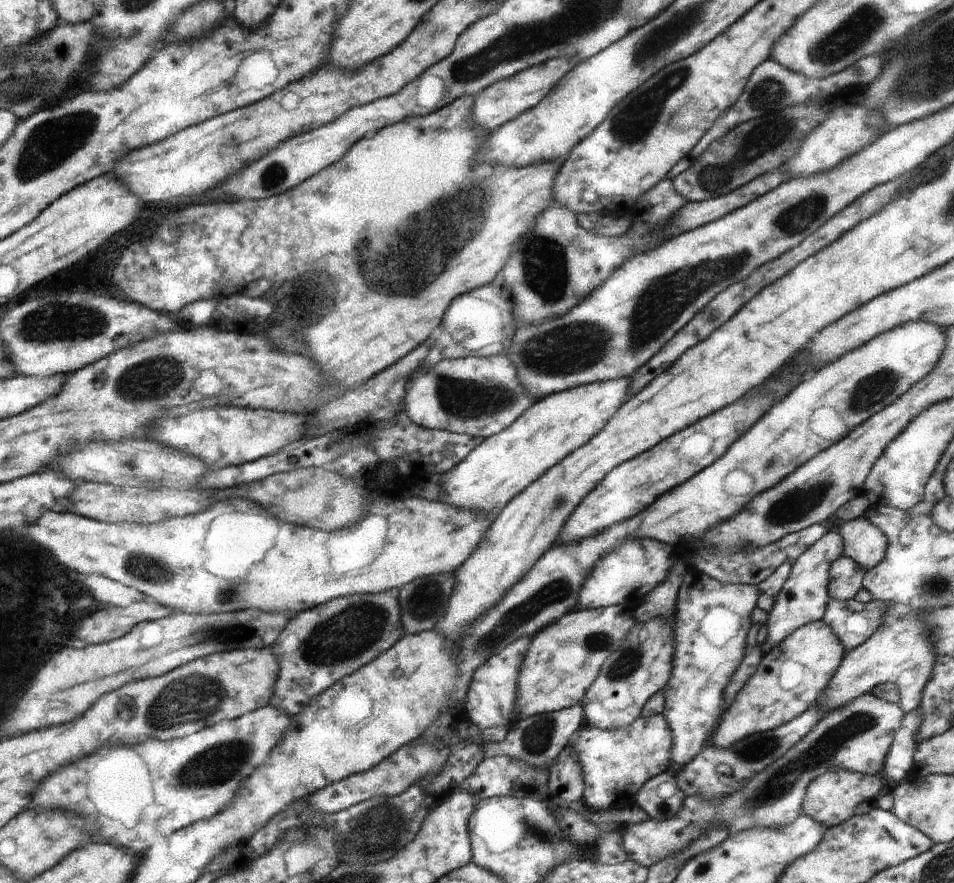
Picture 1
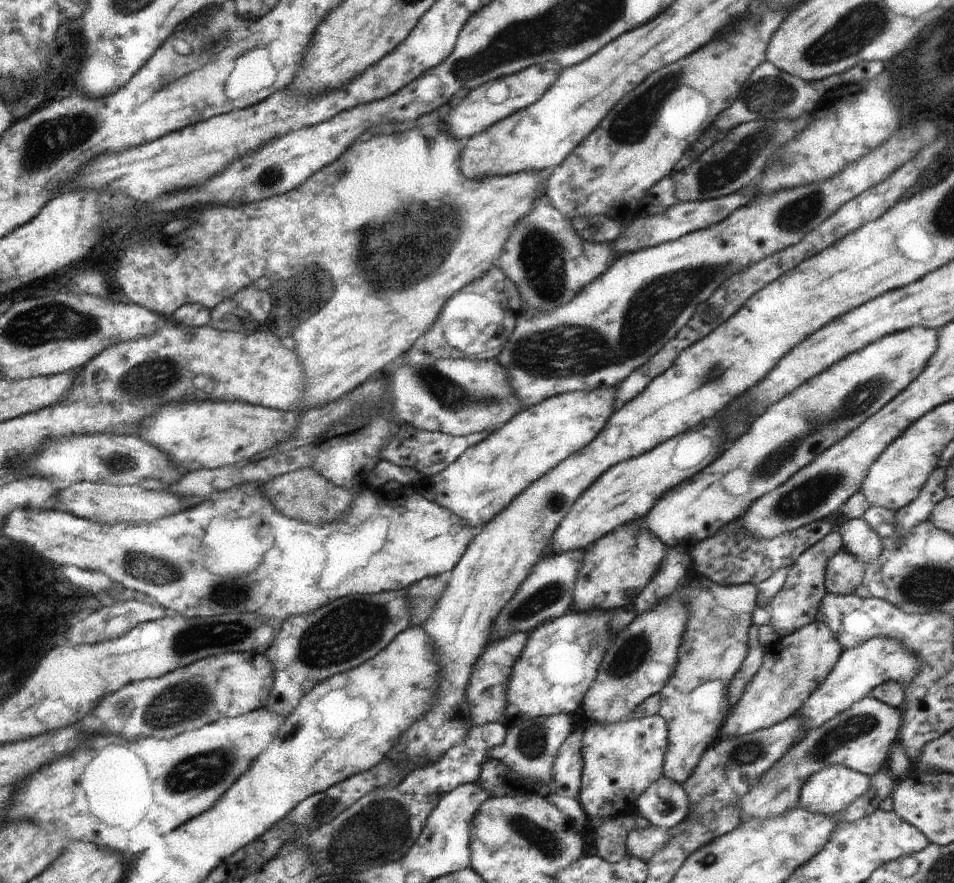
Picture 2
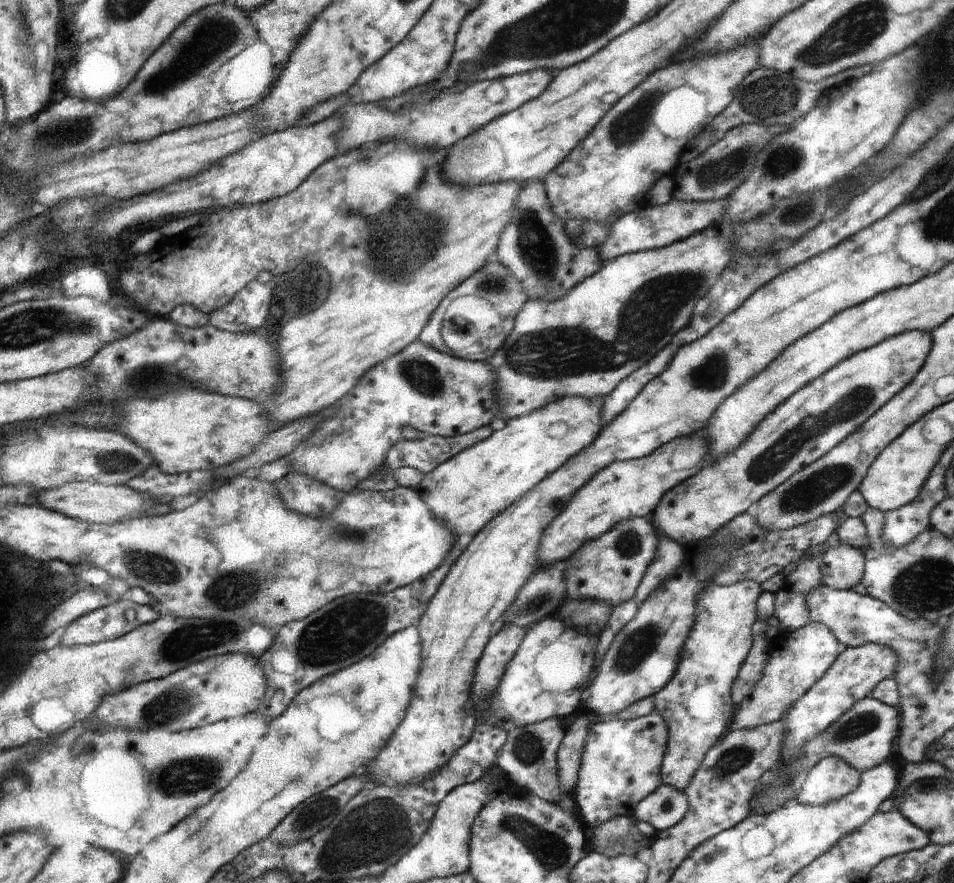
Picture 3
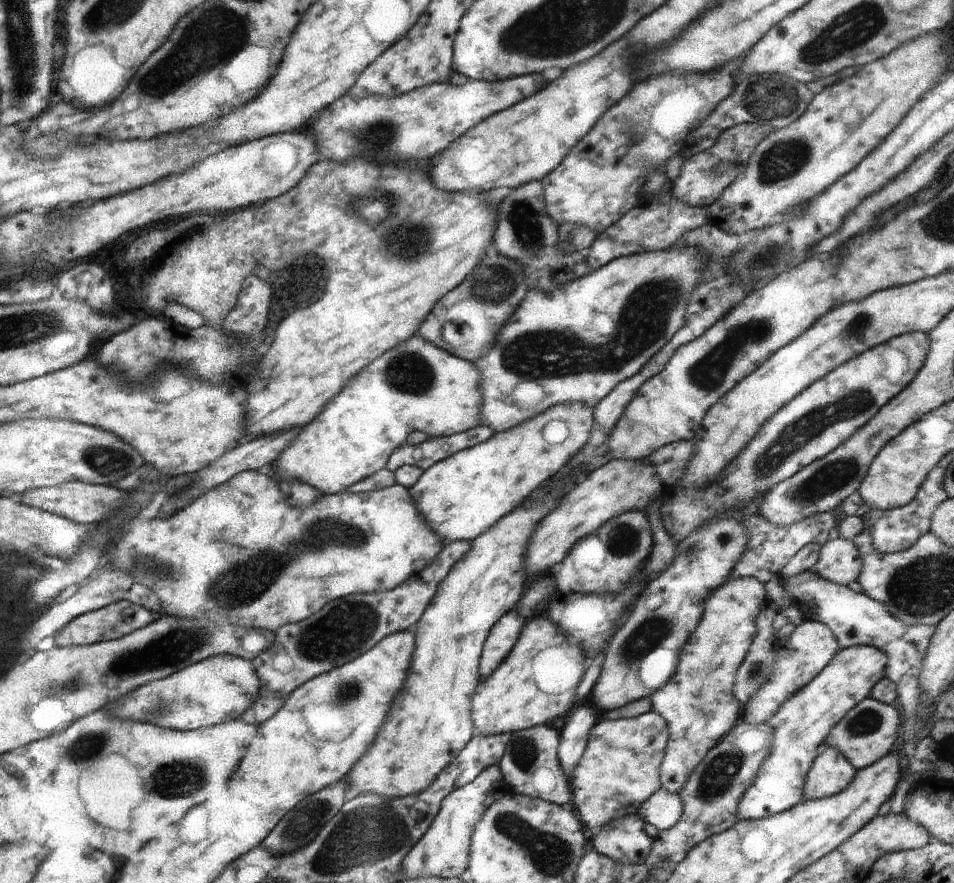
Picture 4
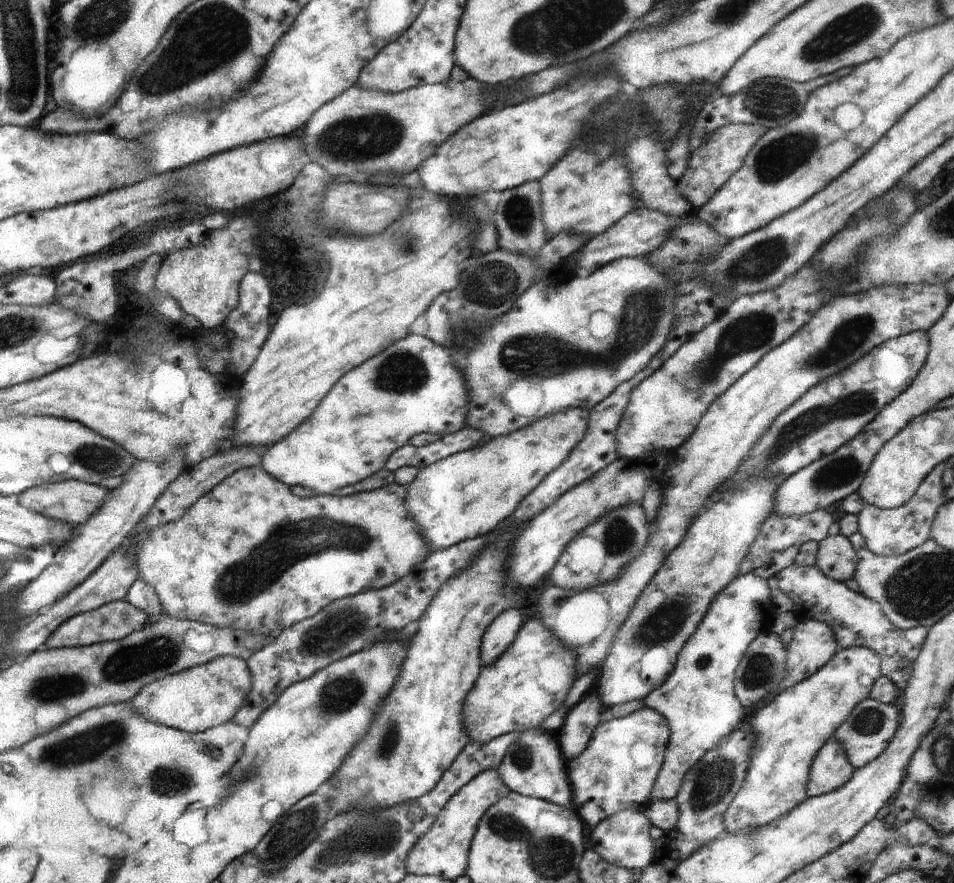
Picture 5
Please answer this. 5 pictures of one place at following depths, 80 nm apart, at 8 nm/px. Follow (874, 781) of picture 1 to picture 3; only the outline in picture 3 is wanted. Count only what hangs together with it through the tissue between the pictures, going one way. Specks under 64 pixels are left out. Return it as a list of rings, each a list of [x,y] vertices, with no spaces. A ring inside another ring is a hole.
[[[826,757],[808,771],[795,802],[821,807],[836,803],[858,788],[860,775],[844,759]]]

